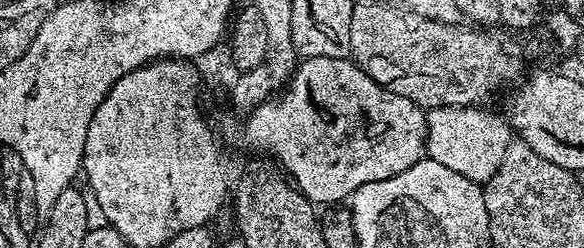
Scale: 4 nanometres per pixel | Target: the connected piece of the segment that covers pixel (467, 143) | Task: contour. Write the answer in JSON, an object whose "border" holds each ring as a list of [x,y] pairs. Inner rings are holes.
{"border":[[[431,107],[426,111],[426,155],[440,161],[452,173],[468,177],[473,183],[484,185],[500,169],[504,153],[512,141],[512,131],[501,114],[489,115],[482,107]]]}

